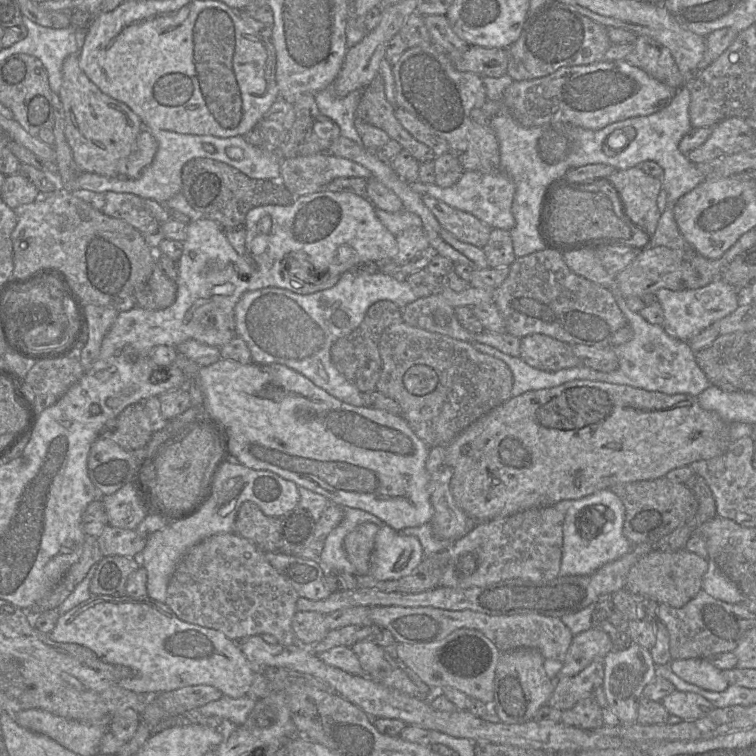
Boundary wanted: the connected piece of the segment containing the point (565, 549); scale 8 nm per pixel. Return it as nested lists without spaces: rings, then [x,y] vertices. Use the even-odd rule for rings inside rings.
[[[610,490],[598,491],[576,500],[559,501],[554,507],[565,516],[559,576],[591,575],[603,565],[632,550],[633,545],[623,534],[625,507],[620,498]],[[611,513],[612,520],[608,520]]]

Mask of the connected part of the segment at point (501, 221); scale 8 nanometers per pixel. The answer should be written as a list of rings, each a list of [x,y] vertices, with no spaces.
[[[503,170],[497,173],[464,171],[461,178],[447,188],[442,188],[436,184],[422,183],[421,181],[409,184],[418,194],[431,196],[456,209],[468,212],[491,228],[511,231],[515,226],[515,218],[512,213],[515,184]]]

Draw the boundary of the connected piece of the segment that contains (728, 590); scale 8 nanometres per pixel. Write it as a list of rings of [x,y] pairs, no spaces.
[[[707,559],[708,569],[703,576],[702,590],[720,601],[739,604],[743,601],[744,595],[739,587],[729,579],[717,566]]]

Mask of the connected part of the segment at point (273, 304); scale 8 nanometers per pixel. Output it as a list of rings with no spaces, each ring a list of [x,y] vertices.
[[[347,271],[333,287],[313,294],[300,295],[275,287],[245,292],[234,308],[235,332],[247,345],[253,363],[284,365],[302,374],[338,400],[362,407],[365,404],[363,393],[337,370],[331,359],[331,347],[338,339],[350,334],[361,324],[369,307],[374,303],[389,300],[402,310],[416,299],[417,295],[405,279],[396,279],[379,271],[374,274]]]

